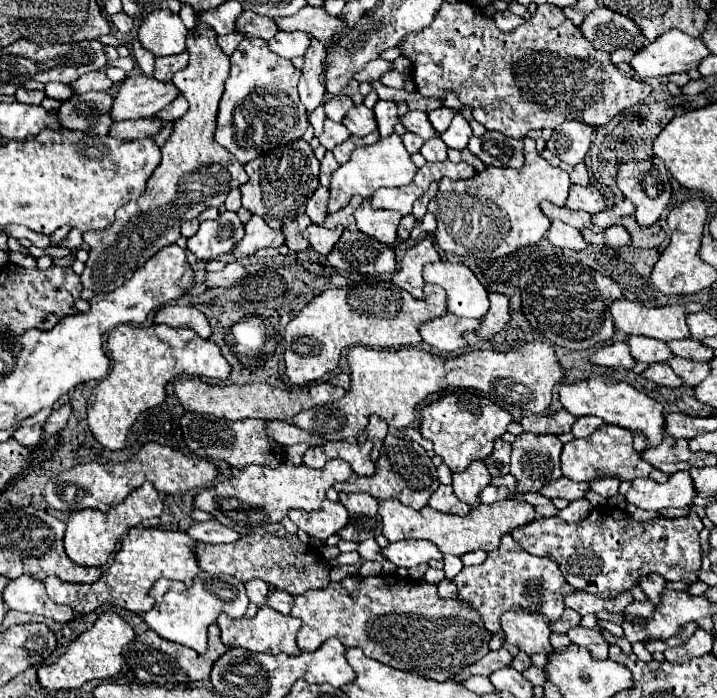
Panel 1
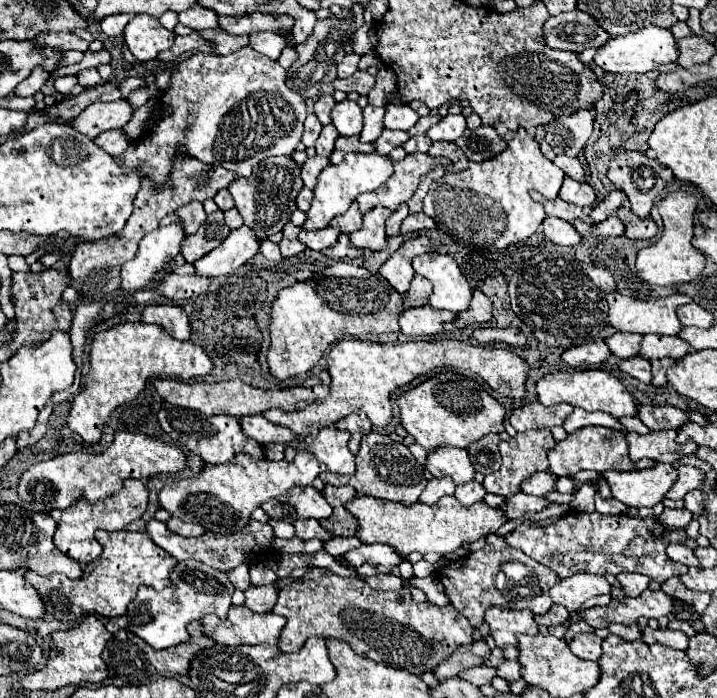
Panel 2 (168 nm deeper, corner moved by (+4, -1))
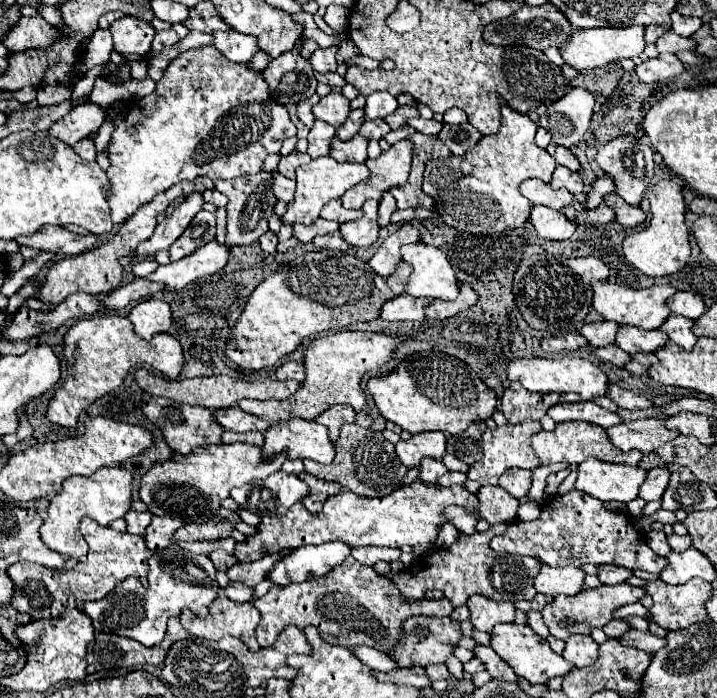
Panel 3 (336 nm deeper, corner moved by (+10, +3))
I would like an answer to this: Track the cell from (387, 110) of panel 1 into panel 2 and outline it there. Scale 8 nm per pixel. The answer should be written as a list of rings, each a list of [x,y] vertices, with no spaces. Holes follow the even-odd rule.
[[[366,106],[364,108],[364,128],[360,132],[360,142],[372,142],[374,138],[378,138],[378,134],[382,132],[382,114],[384,108],[376,108],[376,106]]]

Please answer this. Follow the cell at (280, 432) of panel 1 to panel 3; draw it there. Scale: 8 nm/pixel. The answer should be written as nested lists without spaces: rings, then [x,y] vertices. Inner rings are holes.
[[[238,406],[232,408],[222,408],[222,410],[214,410],[214,418],[218,420],[218,424],[226,430],[234,430],[234,432],[250,432],[250,430],[260,430],[264,434],[264,430],[268,430],[270,422],[264,418],[256,418],[254,414],[246,414],[244,410],[240,410]]]

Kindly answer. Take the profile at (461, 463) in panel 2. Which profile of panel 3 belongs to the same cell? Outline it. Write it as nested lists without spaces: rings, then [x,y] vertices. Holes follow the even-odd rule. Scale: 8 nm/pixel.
[[[442,432],[414,434],[396,444],[396,454],[408,468],[420,468],[424,458],[442,460],[446,454],[446,438]]]

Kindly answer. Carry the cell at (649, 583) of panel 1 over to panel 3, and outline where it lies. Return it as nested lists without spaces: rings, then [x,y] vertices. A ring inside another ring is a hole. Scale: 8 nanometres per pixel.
[[[598,566],[598,578],[602,584],[622,584],[632,576],[632,570],[628,568],[620,568],[620,566]]]

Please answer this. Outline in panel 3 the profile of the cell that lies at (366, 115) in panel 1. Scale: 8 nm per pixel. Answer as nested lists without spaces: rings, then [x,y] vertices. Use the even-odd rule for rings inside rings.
[[[330,92],[312,108],[312,112],[318,120],[324,120],[336,128],[336,126],[342,126],[344,118],[348,118],[350,114],[350,100],[344,98],[342,94]]]

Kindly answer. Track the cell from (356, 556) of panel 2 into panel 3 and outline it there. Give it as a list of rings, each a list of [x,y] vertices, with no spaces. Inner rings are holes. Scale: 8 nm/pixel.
[[[326,542],[318,546],[300,546],[290,556],[280,560],[272,570],[270,578],[274,584],[286,586],[292,582],[304,582],[310,576],[324,576],[334,570],[352,554],[350,546],[344,542]]]

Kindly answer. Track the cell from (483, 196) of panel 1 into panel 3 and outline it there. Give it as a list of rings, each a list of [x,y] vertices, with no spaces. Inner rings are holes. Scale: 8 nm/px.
[[[502,106],[502,128],[498,134],[484,136],[464,156],[428,160],[422,190],[434,198],[432,210],[452,228],[470,234],[502,234],[522,228],[528,222],[532,202],[528,202],[518,186],[526,178],[550,182],[556,162],[534,144],[536,124],[526,116]]]

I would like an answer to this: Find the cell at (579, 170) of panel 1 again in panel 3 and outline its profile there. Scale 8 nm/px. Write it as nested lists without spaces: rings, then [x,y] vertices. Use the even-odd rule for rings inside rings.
[[[550,144],[546,150],[548,150],[548,154],[550,154],[558,164],[570,168],[572,172],[576,172],[576,170],[580,168],[576,156],[572,156],[572,152],[570,152],[568,148],[564,148],[564,146],[556,146],[556,144]]]

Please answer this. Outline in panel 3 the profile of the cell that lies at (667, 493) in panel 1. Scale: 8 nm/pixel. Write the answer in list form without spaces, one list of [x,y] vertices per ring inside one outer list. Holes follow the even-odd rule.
[[[588,458],[578,466],[574,488],[606,502],[630,502],[638,498],[640,486],[648,470],[640,466],[604,464],[602,460]]]

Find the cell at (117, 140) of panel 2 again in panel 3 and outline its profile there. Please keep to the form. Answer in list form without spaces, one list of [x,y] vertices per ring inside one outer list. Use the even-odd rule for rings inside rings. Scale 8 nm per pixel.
[[[84,138],[84,140],[80,140],[80,142],[74,146],[74,152],[80,154],[84,160],[94,160],[94,156],[96,156],[94,140],[92,140],[92,138]]]

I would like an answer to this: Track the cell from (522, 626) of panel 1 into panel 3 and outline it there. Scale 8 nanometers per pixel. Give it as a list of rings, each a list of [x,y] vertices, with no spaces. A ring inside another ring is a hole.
[[[472,596],[466,606],[470,608],[470,622],[476,630],[492,632],[496,624],[510,624],[514,622],[516,608],[512,602],[496,602],[486,596]]]

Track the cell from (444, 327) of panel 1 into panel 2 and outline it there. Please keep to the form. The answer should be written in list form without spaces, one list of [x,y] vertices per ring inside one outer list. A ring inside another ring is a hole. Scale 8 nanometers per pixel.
[[[430,306],[408,308],[398,318],[400,332],[418,340],[418,338],[434,338],[444,332],[442,324],[452,322],[454,314],[448,310],[434,310]]]

